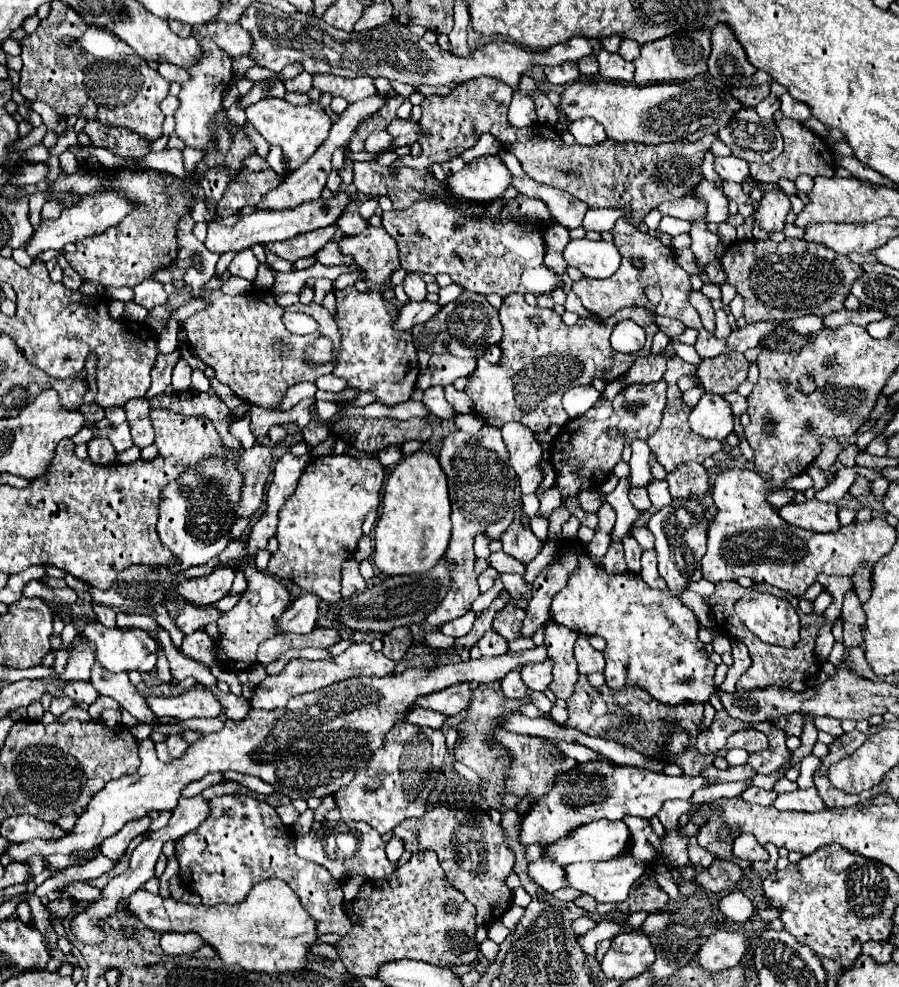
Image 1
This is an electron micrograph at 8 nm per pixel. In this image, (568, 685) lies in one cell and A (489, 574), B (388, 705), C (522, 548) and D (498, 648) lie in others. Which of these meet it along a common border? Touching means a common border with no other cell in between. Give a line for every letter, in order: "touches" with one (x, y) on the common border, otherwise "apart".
A: apart
B: touches (546, 650)
C: apart
D: apart

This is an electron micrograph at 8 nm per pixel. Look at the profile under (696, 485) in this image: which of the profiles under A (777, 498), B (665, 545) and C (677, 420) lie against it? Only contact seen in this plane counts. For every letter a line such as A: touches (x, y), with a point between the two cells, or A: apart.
A: apart
B: touches (687, 499)
C: touches (686, 462)

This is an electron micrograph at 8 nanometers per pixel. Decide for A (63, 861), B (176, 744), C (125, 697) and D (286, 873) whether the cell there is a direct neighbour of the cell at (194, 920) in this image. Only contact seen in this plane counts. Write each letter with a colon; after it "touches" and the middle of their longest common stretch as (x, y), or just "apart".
A: apart
B: apart
C: apart
D: touches (288, 886)

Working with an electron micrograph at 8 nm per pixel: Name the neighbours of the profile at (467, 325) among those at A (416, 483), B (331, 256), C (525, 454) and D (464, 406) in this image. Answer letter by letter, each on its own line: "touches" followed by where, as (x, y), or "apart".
A: apart
B: apart
C: apart
D: apart

